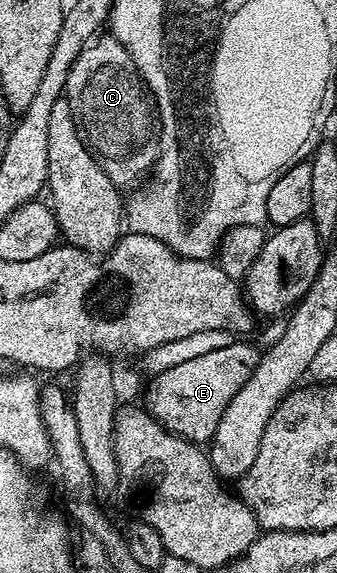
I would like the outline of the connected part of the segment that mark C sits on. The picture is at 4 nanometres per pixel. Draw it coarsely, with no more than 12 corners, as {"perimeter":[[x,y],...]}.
{"perimeter":[[96,36],[65,96],[118,187],[155,168],[157,102],[127,48]]}

